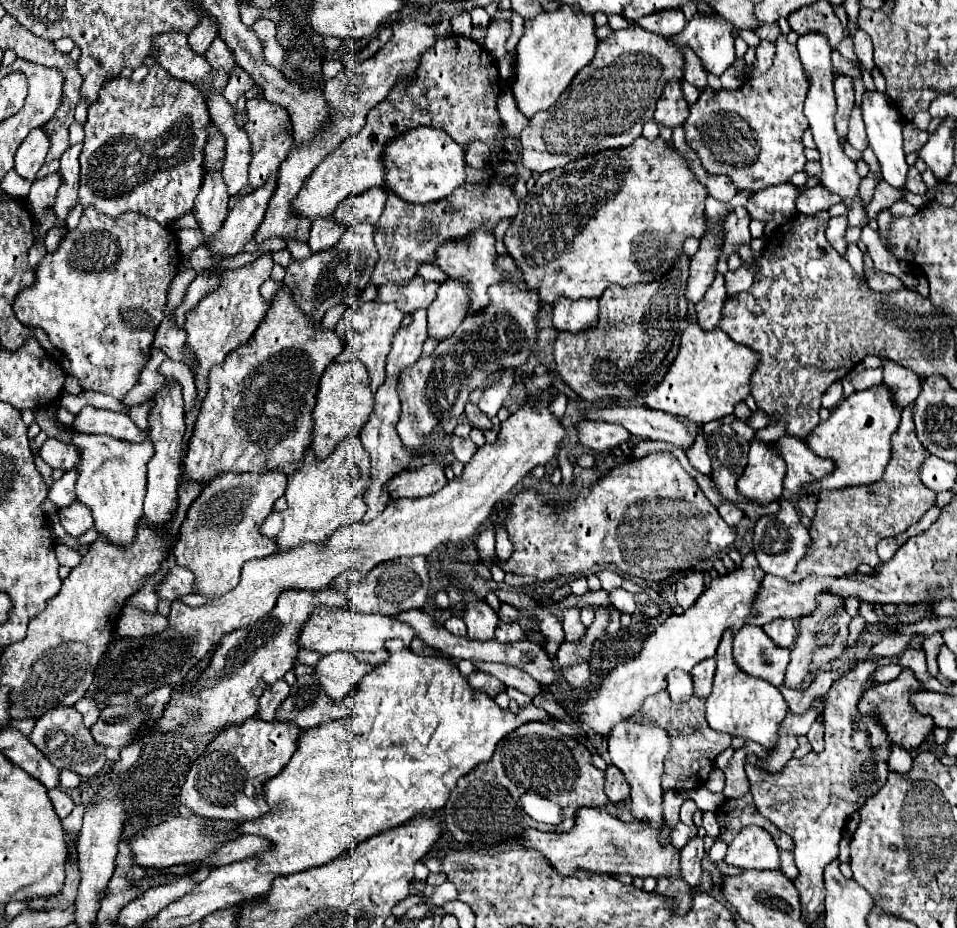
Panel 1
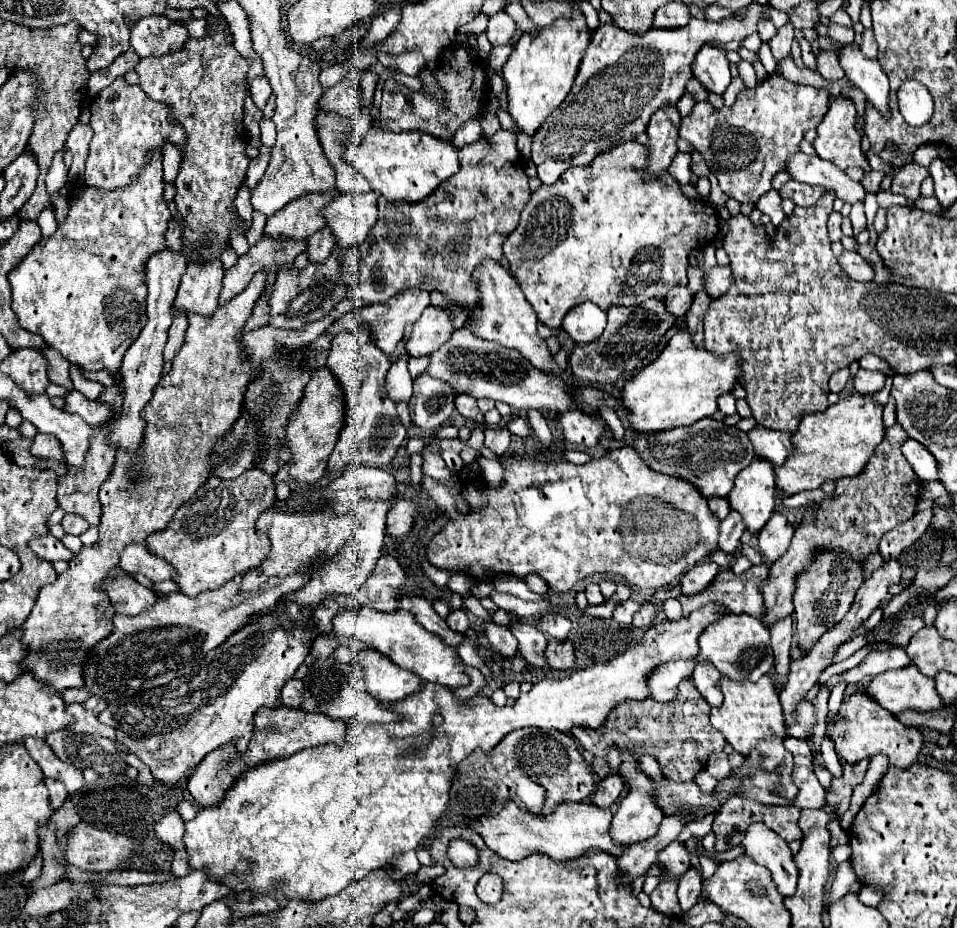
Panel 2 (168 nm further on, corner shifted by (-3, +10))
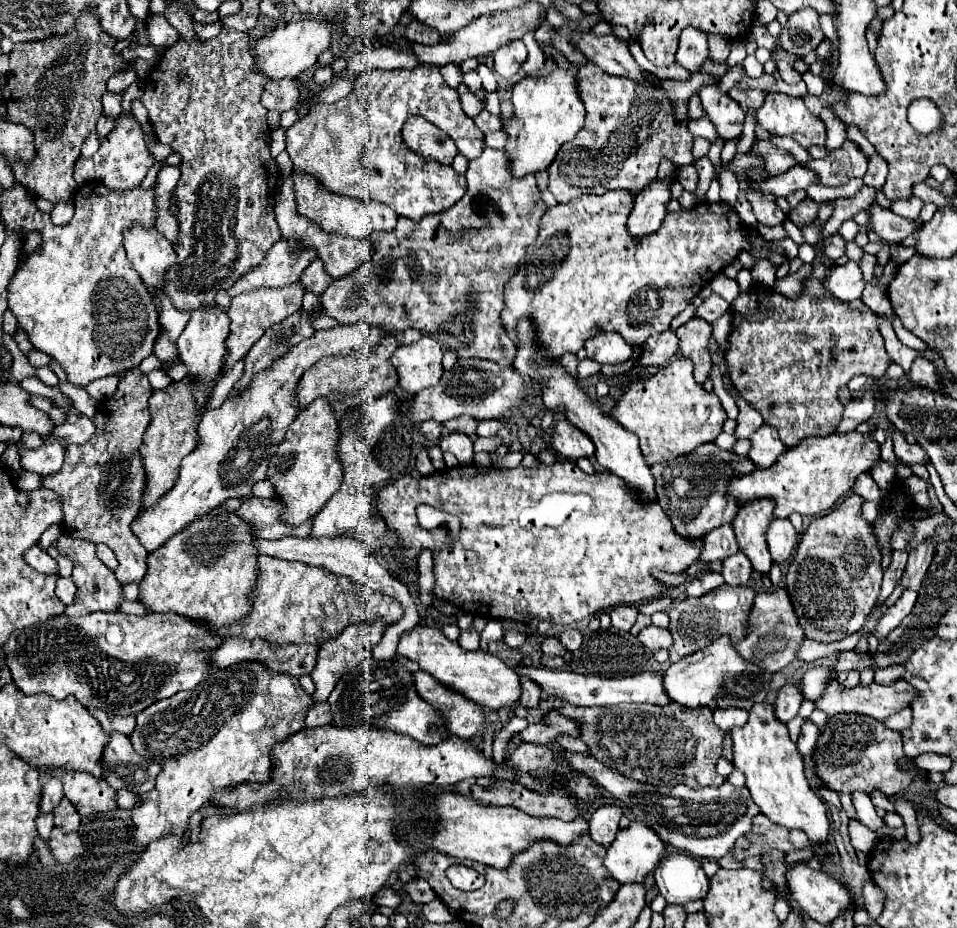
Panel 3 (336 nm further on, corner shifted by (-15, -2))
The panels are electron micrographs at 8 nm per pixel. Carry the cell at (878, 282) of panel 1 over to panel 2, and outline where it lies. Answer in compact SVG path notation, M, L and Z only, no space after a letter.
M842 252L842 256L838 258L840 262L840 268L852 278L852 280L858 280L858 282L870 282L872 276L874 276L874 270L870 264L864 262L864 258L858 254L858 252Z

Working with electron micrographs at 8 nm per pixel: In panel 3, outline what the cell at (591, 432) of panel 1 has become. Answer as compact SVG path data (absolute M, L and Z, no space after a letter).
M560 420L552 432L550 432L550 442L554 446L554 450L566 458L590 458L594 452L592 440L588 438L588 434L584 434L582 430L578 430L576 426L572 426L568 420Z

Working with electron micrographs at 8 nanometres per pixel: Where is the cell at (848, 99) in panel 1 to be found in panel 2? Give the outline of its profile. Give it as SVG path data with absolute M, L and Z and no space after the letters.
M834 98L828 114L818 126L814 150L820 158L834 162L842 170L848 166L860 166L870 172L866 156L860 148L860 134L854 130L856 108L850 100Z

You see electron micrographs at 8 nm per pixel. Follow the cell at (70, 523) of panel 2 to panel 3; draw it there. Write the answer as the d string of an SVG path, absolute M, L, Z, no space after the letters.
M62 534L58 538L58 548L60 548L60 554L66 554L72 562L74 562L74 572L72 572L72 580L76 584L76 600L66 606L66 614L70 616L80 616L80 614L90 614L90 612L96 612L96 610L104 610L104 612L112 612L112 610L118 610L122 600L124 600L124 590L122 590L122 584L116 580L114 576L114 570L110 570L108 566L104 566L98 556L96 556L96 544L92 542L84 542L84 540L78 540L78 538L70 538L66 534Z

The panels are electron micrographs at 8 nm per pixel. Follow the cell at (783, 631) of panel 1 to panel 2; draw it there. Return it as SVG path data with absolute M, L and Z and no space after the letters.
M784 618L776 622L770 630L772 636L772 650L774 650L774 668L778 674L778 682L784 686L788 682L788 666L790 658L790 644L792 644L792 618Z

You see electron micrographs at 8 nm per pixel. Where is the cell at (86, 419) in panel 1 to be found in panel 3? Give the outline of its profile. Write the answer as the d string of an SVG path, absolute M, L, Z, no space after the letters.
M74 406L68 408L68 420L64 424L56 426L56 436L68 438L70 444L88 442L92 438L92 434L96 434L94 422L88 416L80 414Z

